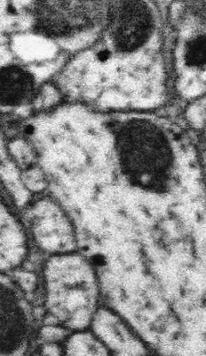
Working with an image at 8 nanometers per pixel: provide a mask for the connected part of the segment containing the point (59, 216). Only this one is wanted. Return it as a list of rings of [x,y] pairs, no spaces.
[[[49,198],[37,200],[31,206],[33,236],[41,250],[51,254],[67,254],[75,250],[73,224],[61,206]]]

